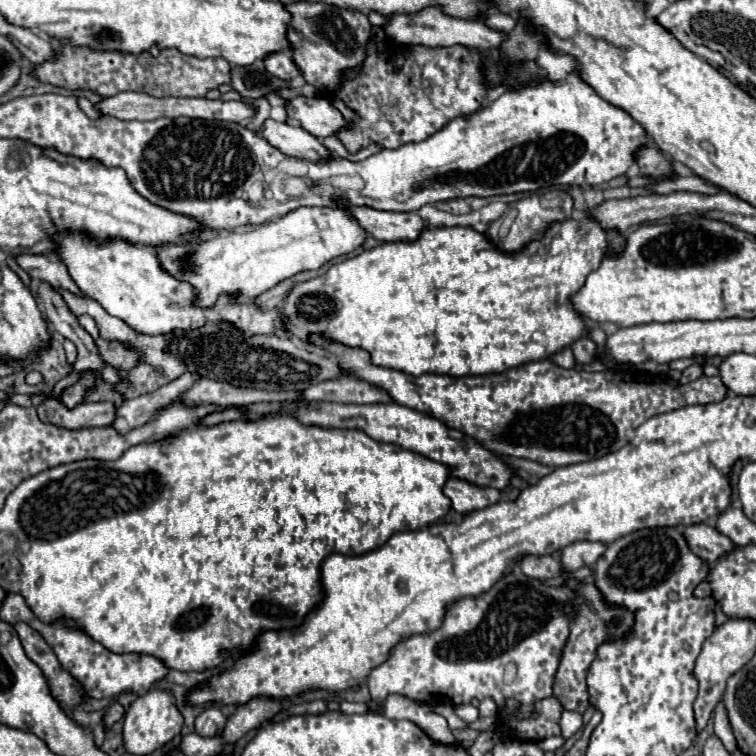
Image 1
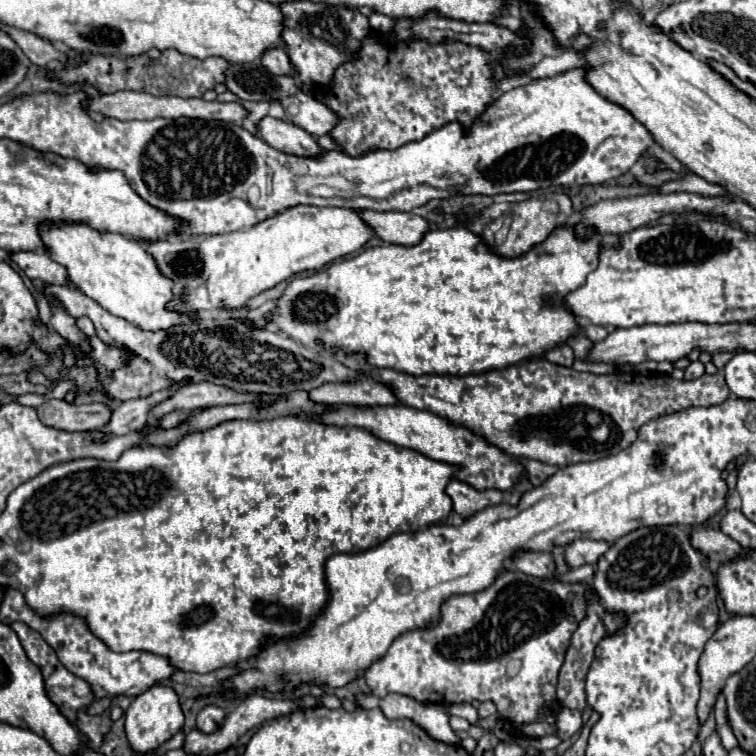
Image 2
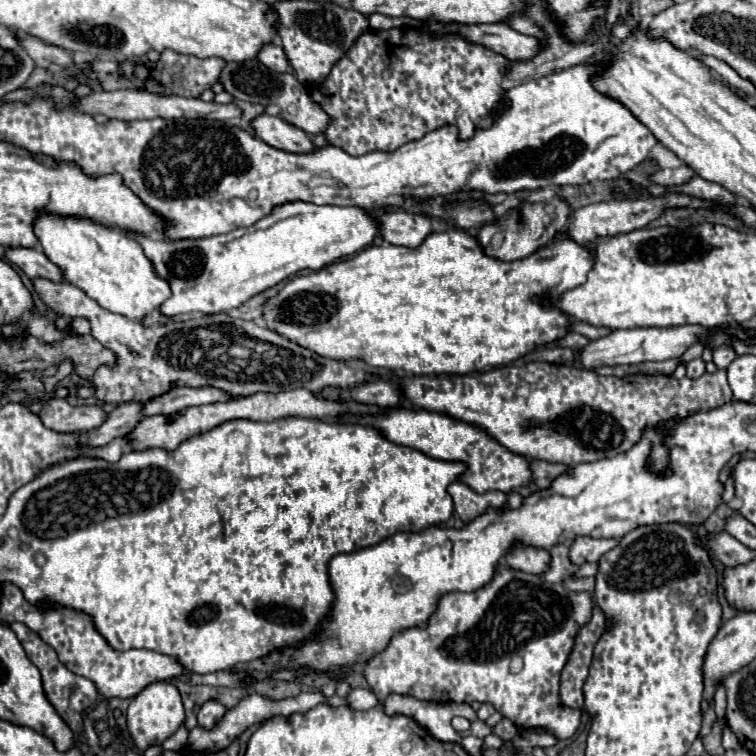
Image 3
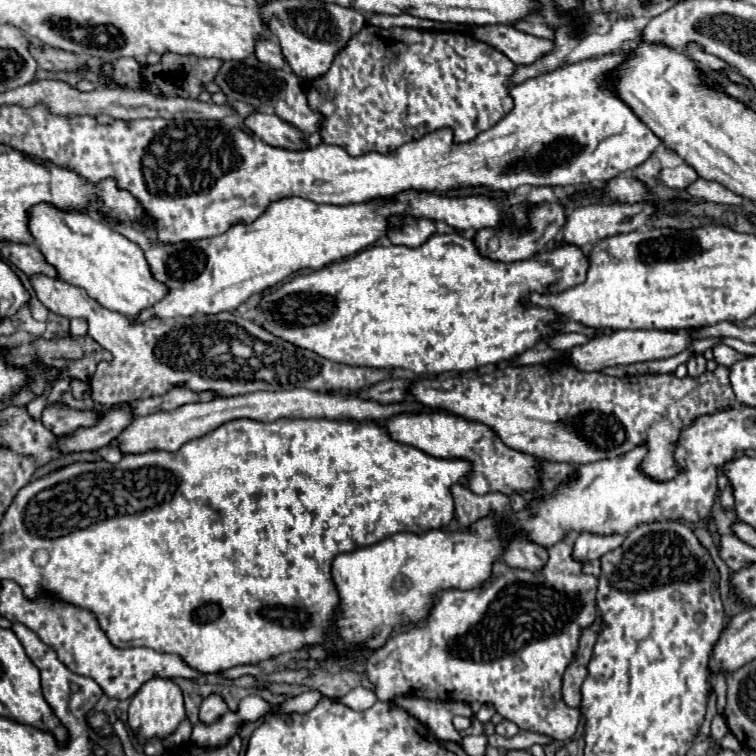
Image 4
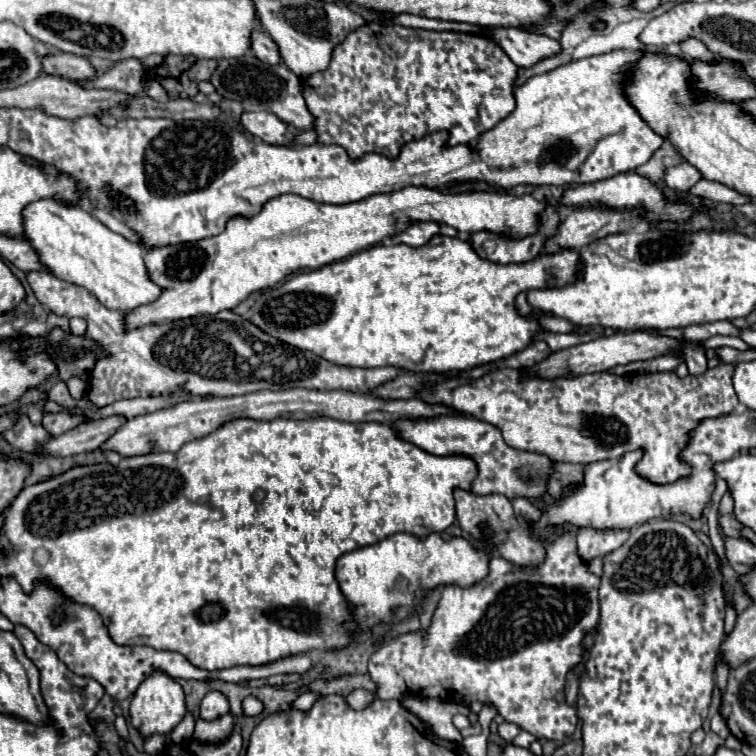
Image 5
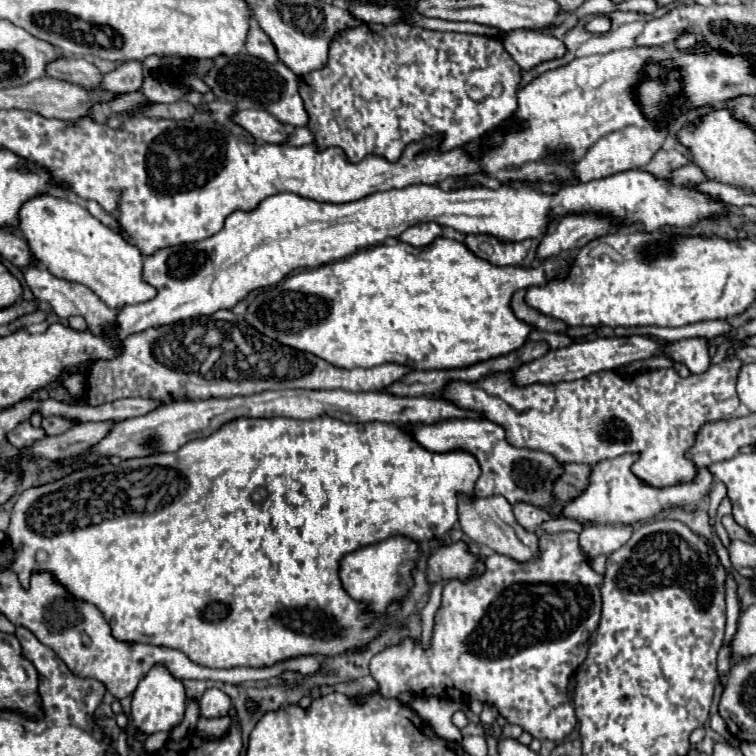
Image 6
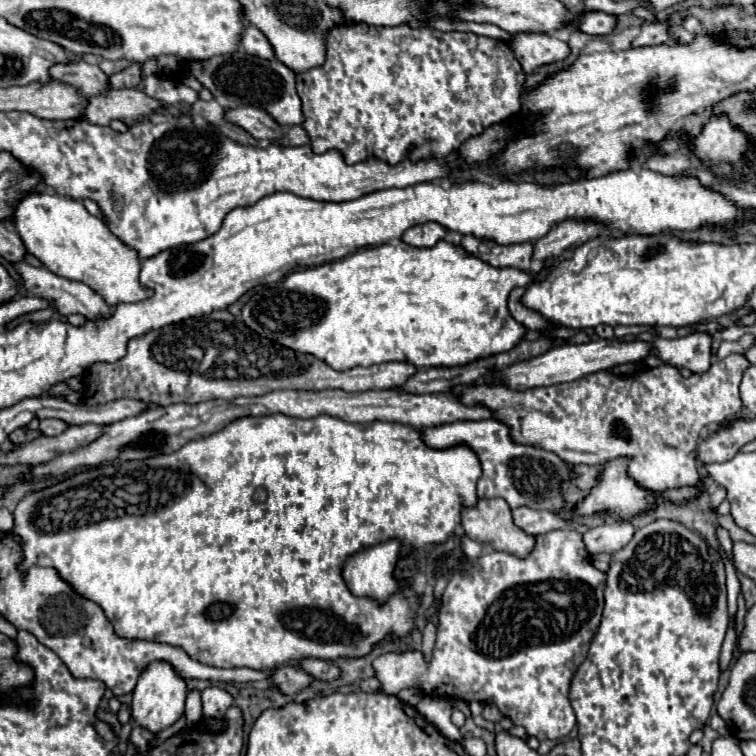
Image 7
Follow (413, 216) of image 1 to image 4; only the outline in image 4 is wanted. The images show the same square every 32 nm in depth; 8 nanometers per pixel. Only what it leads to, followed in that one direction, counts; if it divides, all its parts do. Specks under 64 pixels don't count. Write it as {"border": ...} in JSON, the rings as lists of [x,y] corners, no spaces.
{"border":[[[402,218],[390,220],[388,238],[392,244],[404,244],[410,248],[422,246],[432,234],[436,234],[436,226],[432,220],[426,218],[410,218],[402,228]]]}

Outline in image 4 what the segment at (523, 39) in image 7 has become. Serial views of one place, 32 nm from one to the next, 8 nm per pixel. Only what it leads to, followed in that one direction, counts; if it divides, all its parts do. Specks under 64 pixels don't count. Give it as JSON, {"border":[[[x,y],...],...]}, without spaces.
{"border":[[[474,26],[468,32],[470,36],[484,40],[486,44],[494,46],[502,54],[506,54],[516,66],[528,66],[536,62],[540,56],[554,50],[554,42],[546,38],[538,38],[532,34],[524,34],[514,26]]]}

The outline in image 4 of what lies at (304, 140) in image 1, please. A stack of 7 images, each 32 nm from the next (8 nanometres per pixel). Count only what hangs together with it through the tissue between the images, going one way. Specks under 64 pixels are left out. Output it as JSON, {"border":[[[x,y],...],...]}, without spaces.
{"border":[[[254,112],[254,114],[246,116],[244,124],[252,130],[254,136],[258,136],[260,140],[264,140],[270,146],[288,148],[288,150],[296,150],[296,148],[306,146],[304,134],[298,128],[290,126],[288,122],[282,122],[276,114]]]}

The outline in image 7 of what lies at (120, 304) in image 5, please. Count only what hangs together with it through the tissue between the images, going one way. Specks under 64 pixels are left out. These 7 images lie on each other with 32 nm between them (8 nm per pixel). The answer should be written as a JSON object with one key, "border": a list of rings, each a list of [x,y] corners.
{"border":[[[24,194],[10,216],[26,250],[54,274],[78,280],[94,288],[108,306],[118,302],[138,302],[150,296],[138,282],[140,260],[136,250],[122,244],[102,222],[92,216],[82,202],[58,194]]]}

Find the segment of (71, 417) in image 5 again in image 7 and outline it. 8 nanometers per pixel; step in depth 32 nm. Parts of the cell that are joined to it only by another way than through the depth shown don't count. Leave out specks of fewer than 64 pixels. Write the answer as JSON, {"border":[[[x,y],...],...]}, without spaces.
{"border":[[[46,418],[46,420],[42,420],[42,422],[40,422],[40,434],[44,434],[44,436],[56,436],[56,434],[64,432],[66,428],[68,428],[68,424],[66,424],[66,422],[62,422],[62,420]]]}

